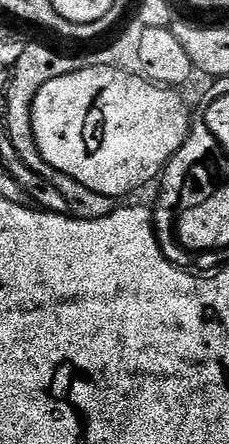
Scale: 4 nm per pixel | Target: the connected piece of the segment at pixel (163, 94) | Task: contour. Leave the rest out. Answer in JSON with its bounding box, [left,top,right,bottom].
[33,67,191,198]

